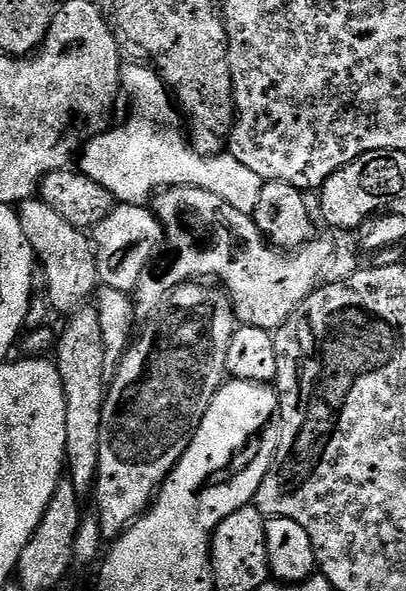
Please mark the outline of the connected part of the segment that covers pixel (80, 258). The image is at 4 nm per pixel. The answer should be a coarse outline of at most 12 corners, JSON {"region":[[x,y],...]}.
{"region":[[38,196],[19,203],[48,302],[71,316],[98,287],[85,231]]}

